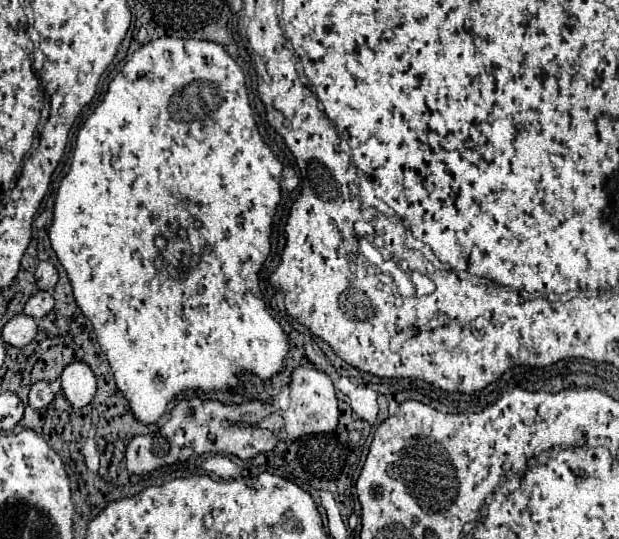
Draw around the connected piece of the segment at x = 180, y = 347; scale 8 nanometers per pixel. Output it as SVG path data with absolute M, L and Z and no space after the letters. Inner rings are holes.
M158 38L154 42L148 42L140 50L132 54L132 58L124 64L124 68L114 76L114 80L108 86L108 92L100 106L92 112L92 116L86 120L82 130L76 136L74 158L70 172L62 178L56 202L54 202L54 218L50 226L50 244L66 270L74 300L80 306L82 314L92 322L94 334L98 338L98 344L102 352L108 358L108 364L112 368L114 380L118 390L128 400L128 406L134 414L134 418L142 424L154 424L164 412L170 400L174 400L184 390L202 390L202 392L214 392L214 390L234 390L238 394L244 392L244 386L238 378L238 372L246 370L254 376L258 376L262 382L268 382L272 376L280 374L284 370L284 360L290 350L288 334L282 330L278 320L274 320L262 300L262 292L258 286L258 272L264 264L264 260L270 254L270 234L272 234L272 218L276 214L276 208L280 204L280 174L282 164L270 150L270 146L262 140L258 126L254 118L250 116L252 108L246 94L246 78L234 58L216 42L208 40L182 40L182 38ZM194 222L202 222L202 228L196 228ZM178 228L188 230L188 240L178 240L176 232ZM160 234L168 240L168 246L164 250L164 258L170 264L188 264L192 256L200 258L200 264L184 274L180 282L170 280L166 274L166 268L156 270L154 258L158 250L154 248L154 236Z

